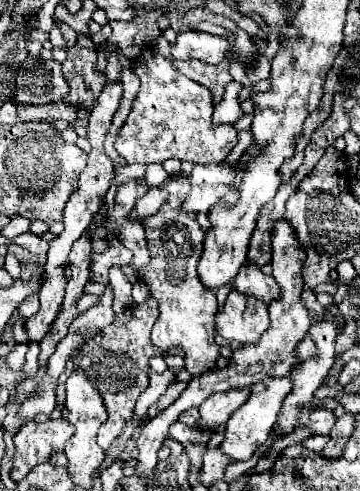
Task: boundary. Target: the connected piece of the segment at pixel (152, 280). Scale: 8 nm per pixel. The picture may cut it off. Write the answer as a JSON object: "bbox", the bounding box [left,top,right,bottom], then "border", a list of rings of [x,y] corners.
{"bbox":[140,172,220,376],"border":[[[182,172],[172,174],[160,188],[168,190],[168,200],[162,204],[162,210],[154,218],[146,218],[144,230],[150,246],[150,266],[140,270],[140,280],[150,288],[150,294],[158,298],[158,320],[152,328],[152,342],[161,350],[180,348],[184,350],[184,368],[190,376],[202,376],[218,370],[216,360],[220,358],[220,346],[214,342],[214,314],[218,310],[218,302],[214,292],[202,290],[202,282],[198,282],[196,262],[202,254],[204,230],[198,226],[194,214],[178,214],[178,206],[182,206],[186,194],[190,192],[190,178]]]}

